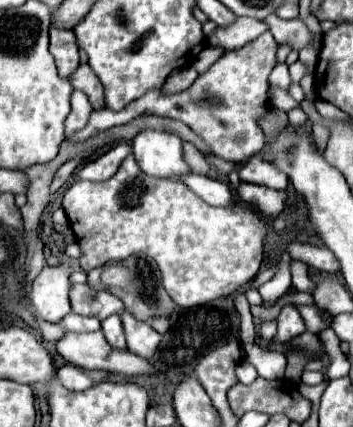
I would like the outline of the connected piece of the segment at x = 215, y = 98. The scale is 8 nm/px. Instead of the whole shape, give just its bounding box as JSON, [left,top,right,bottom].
[69,32,277,162]

